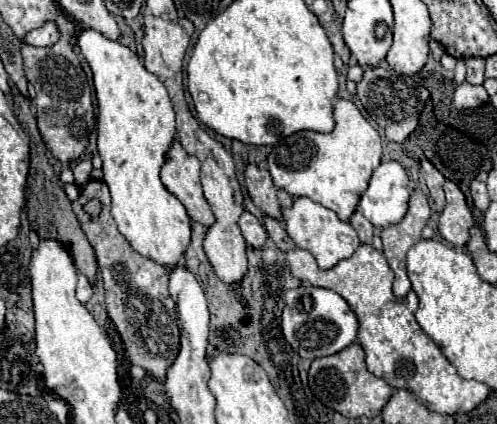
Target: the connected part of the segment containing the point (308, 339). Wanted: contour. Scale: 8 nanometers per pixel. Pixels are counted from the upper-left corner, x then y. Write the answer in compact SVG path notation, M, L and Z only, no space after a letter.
M304 283L298 289L290 289L284 293L282 333L300 357L316 359L334 355L354 343L358 335L358 319L336 291Z

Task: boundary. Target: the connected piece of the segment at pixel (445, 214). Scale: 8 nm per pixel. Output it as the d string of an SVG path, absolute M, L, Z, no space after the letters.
M452 181L444 183L446 207L440 213L438 231L454 247L464 247L468 241L468 229L474 225L472 211L466 205L464 193Z

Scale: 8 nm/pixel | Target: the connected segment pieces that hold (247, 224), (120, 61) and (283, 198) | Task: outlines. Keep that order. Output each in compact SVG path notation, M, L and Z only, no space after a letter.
M244 211L238 225L240 225L240 231L242 231L244 239L246 239L246 245L250 245L252 249L262 249L264 247L264 243L268 239L266 229L262 227L262 223L252 213Z
M86 29L78 37L80 51L88 61L92 75L94 75L94 89L98 99L98 153L102 157L102 171L104 183L110 189L112 197L112 217L118 225L118 231L128 239L132 249L142 257L148 257L168 269L174 269L182 255L186 253L190 239L192 239L192 221L184 209L184 205L164 189L160 181L160 169L168 159L168 149L176 137L176 123L174 123L174 109L168 97L164 83L144 69L138 61L136 53L124 47L118 41L110 41L98 31Z
M248 163L244 169L244 179L246 179L246 189L258 209L262 209L266 215L274 219L282 219L280 209L288 207L294 197L288 195L284 189L276 189L272 183L272 177L266 169L260 169L254 163Z

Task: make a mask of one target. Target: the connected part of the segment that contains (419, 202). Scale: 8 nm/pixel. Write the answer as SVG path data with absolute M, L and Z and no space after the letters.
M414 189L408 203L408 213L396 225L382 229L380 237L384 243L384 257L388 259L390 269L394 271L394 295L404 299L410 291L410 281L406 275L406 253L408 249L420 241L420 233L430 219L428 198L420 189Z

